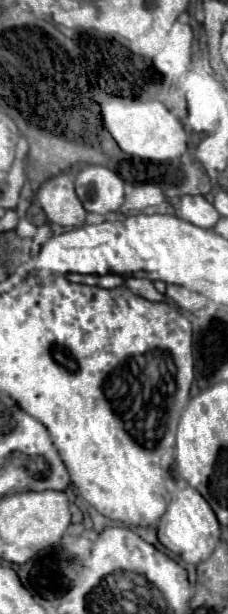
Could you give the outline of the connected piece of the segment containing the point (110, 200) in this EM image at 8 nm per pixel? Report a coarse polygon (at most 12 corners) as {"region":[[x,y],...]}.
{"region":[[102,165],[76,175],[76,195],[90,213],[124,203],[124,181]]}

